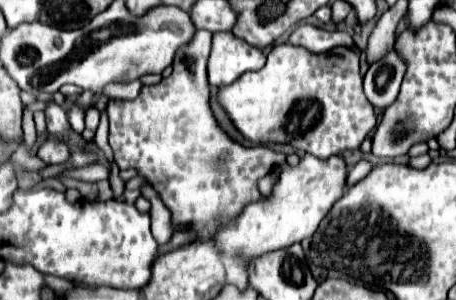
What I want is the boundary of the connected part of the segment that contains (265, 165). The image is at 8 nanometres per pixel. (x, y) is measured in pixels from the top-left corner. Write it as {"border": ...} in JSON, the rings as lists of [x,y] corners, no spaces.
{"border":[[[197,30],[193,42],[181,48],[173,62],[171,76],[163,78],[159,84],[143,86],[135,100],[109,100],[109,146],[119,168],[135,168],[139,176],[145,176],[151,186],[159,192],[165,206],[171,210],[173,226],[181,230],[197,230],[199,240],[205,240],[217,232],[223,222],[237,218],[239,208],[249,202],[261,200],[257,190],[257,180],[265,176],[275,164],[285,160],[265,146],[245,148],[235,144],[215,122],[209,110],[209,84],[207,84],[207,58],[211,52],[213,34],[207,30]]]}

